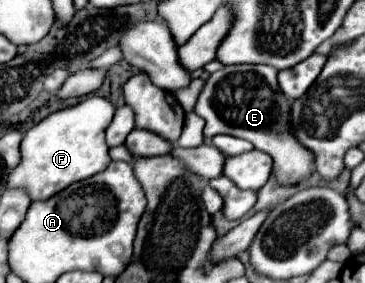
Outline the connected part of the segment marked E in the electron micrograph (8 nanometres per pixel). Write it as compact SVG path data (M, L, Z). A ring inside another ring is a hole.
M235 64L223 66L205 82L195 112L207 122L205 142L211 142L217 134L229 134L243 138L273 158L273 174L281 186L295 186L307 180L315 170L315 154L305 148L293 134L291 124L291 100L281 92L277 82L277 70L269 66Z

